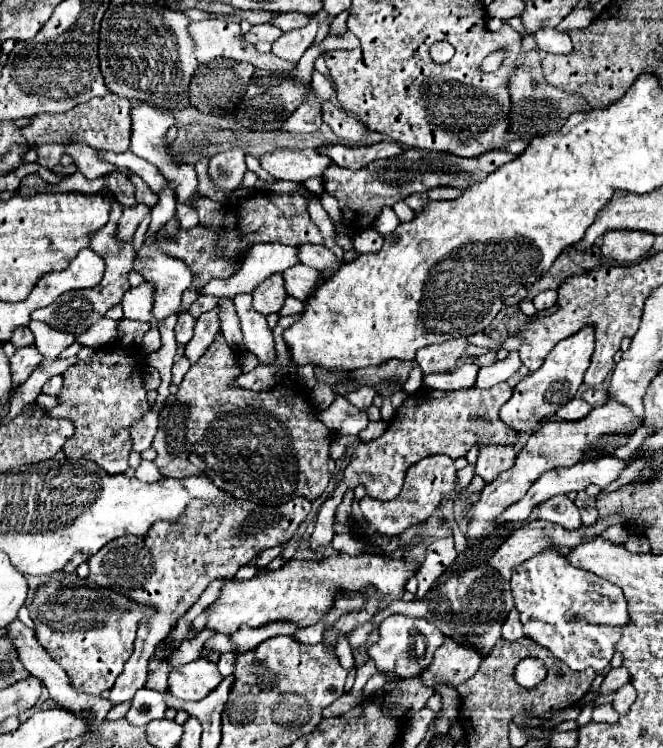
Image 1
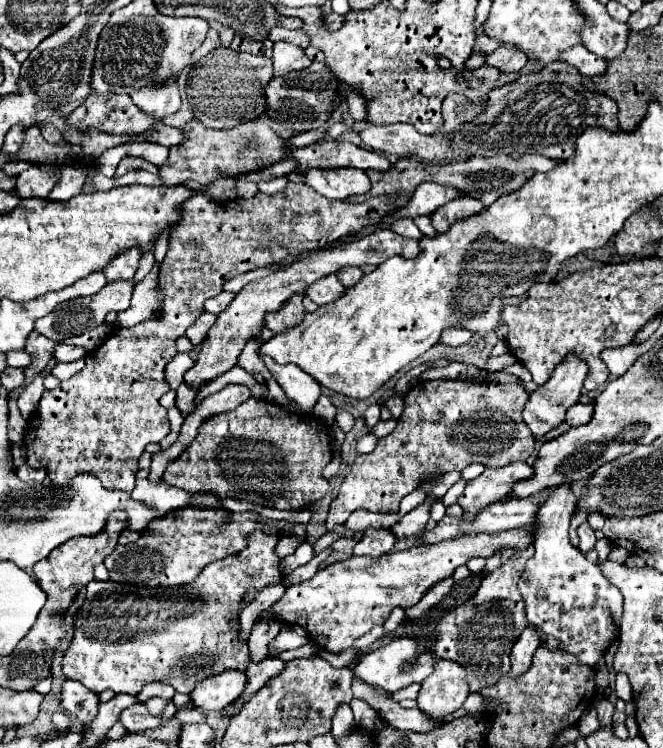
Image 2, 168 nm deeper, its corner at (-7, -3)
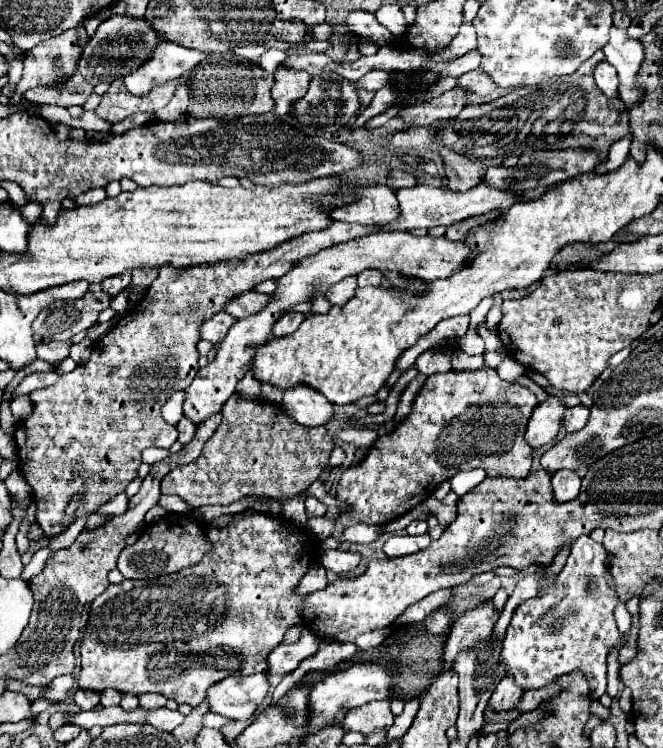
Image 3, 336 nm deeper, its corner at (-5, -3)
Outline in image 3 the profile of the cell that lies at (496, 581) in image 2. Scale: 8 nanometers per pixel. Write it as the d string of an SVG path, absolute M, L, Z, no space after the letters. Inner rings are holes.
M492 601L486 607L470 607L470 611L464 611L448 633L444 645L444 669L452 669L458 653L474 649L478 643L486 643L496 621L498 613L494 611Z

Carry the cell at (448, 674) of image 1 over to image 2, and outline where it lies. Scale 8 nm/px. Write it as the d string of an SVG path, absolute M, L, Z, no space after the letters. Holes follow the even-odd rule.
M438 659L434 675L430 675L418 693L418 707L436 721L444 721L446 715L460 709L470 687L466 681L466 669L450 659Z

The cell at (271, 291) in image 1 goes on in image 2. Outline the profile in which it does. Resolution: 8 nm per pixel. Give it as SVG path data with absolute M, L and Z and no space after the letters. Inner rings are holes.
M296 293L278 311L268 313L266 315L266 327L270 331L274 331L274 333L280 333L280 331L284 331L284 329L300 323L302 317L304 317L304 313L306 313L304 307L302 307L302 297L304 297L302 293Z

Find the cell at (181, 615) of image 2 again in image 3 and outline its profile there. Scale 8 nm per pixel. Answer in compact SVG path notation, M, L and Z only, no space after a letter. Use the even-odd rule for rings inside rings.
M238 513L224 527L216 527L216 525L208 523L204 531L206 531L206 539L212 543L212 551L208 555L204 555L200 563L192 565L190 569L182 569L178 573L172 573L168 577L158 577L158 579L150 579L150 581L144 581L144 579L130 579L128 581L126 579L120 585L110 585L102 595L98 595L94 599L92 609L90 609L86 635L84 635L82 647L80 647L82 671L80 671L78 685L82 689L90 689L90 691L98 691L98 693L104 691L104 689L116 689L120 693L134 693L134 695L160 693L166 699L174 699L178 705L188 703L190 707L198 707L206 699L208 687L212 687L214 683L222 681L224 677L230 677L230 675L254 675L254 673L266 671L268 669L266 667L268 653L282 641L282 637L286 635L286 629L290 629L294 625L302 625L304 595L296 595L296 587L298 587L300 579L306 575L306 571L312 565L312 561L316 561L316 557L318 557L318 539L312 535L312 531L308 527L294 525L292 521L286 521L286 519L274 517L274 515Z

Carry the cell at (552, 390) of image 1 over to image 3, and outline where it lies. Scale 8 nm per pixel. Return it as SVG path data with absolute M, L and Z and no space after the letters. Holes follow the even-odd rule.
M550 395L546 401L542 401L534 409L534 413L532 413L530 421L528 421L526 435L524 435L526 443L532 449L548 445L558 435L564 411L566 411L566 407L562 405L558 395Z

